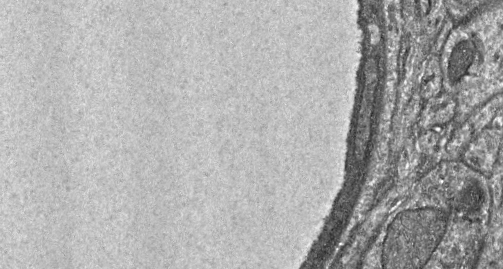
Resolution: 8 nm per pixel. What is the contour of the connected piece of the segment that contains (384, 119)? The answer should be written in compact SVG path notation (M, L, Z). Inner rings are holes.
M393 71L386 73L384 90L383 90L383 103L382 110L379 116L379 125L377 129L377 134L375 137L374 148L371 154L370 163L368 171L366 174L366 180L363 185L363 189L357 201L357 204L352 212L352 215L348 221L348 224L341 235L339 242L335 248L341 250L351 238L353 232L360 226L360 224L365 220L371 209L377 203L377 195L381 188L388 185L389 183L394 183L394 164L395 158L391 153L391 140L392 140L392 121L397 107L398 101L398 84L399 84L399 73L398 71Z

